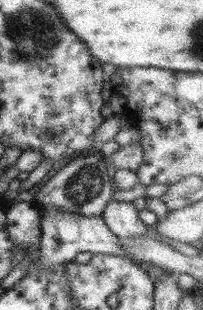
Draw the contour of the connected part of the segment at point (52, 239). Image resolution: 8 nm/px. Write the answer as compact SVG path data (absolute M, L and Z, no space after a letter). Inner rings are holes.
M39 209L37 211L40 214L41 231L39 239L38 264L40 264L40 266L44 266L44 268L48 268L48 266L53 266L54 264L73 262L74 256L77 252L90 252L91 254L112 254L125 257L126 259L131 259L136 265L144 268L153 280L157 280L157 278L161 278L163 275L170 274L169 272L164 272L164 270L161 270L152 264L148 264L148 262L141 262L140 260L130 258L128 254L124 254L120 244L118 244L118 238L112 232L109 232L109 229L106 227L106 224L103 222L101 217L83 216L71 212L58 211L57 209Z

